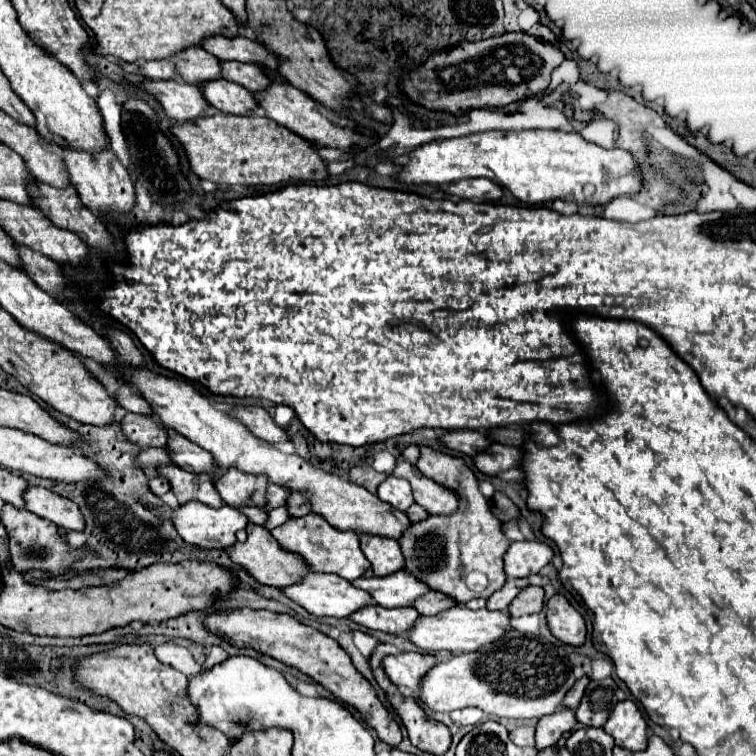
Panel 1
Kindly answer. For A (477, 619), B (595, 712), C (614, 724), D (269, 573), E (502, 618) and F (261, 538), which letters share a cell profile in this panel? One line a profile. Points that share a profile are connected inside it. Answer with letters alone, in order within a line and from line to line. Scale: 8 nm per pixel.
A E
B
C
D F

